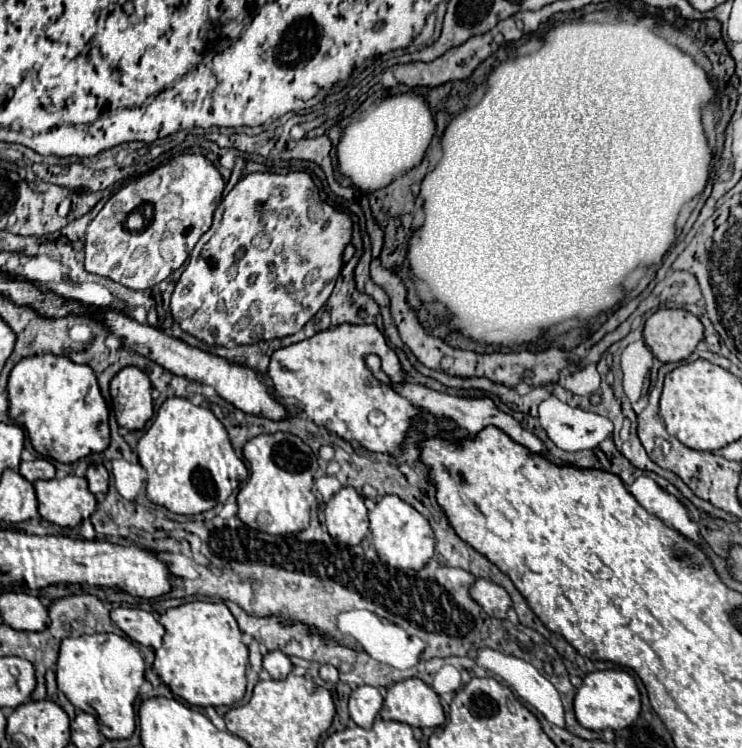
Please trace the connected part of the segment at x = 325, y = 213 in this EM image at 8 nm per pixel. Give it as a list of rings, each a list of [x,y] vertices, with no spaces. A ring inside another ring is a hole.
[[[251,173],[247,177],[241,177],[239,183],[223,197],[221,203],[223,203],[225,211],[223,211],[219,233],[203,245],[203,249],[199,251],[197,257],[189,259],[187,269],[181,273],[181,277],[175,285],[175,291],[171,297],[171,315],[173,315],[175,323],[189,335],[193,335],[209,345],[225,345],[229,341],[233,341],[237,345],[251,345],[257,341],[271,341],[271,339],[281,339],[281,337],[297,333],[323,307],[323,303],[327,301],[327,295],[331,295],[331,291],[335,287],[335,281],[343,267],[343,261],[341,261],[343,249],[351,241],[351,219],[345,213],[335,211],[329,203],[319,199],[317,187],[307,173],[287,173],[287,175]]]

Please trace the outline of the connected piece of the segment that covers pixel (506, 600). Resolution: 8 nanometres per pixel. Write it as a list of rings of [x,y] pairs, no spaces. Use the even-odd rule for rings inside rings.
[[[475,579],[469,587],[469,595],[489,617],[495,619],[505,619],[505,613],[511,607],[511,597],[507,591],[489,579]]]

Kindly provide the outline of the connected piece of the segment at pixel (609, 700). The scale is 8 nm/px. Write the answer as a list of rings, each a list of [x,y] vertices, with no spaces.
[[[607,669],[607,671],[595,671],[589,673],[575,695],[575,717],[577,721],[591,729],[625,729],[629,727],[641,713],[641,693],[637,689],[635,679],[621,669]]]

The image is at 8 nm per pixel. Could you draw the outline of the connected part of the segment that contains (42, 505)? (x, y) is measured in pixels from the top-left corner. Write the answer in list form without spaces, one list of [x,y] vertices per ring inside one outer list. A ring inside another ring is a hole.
[[[67,475],[63,479],[35,481],[39,513],[59,527],[77,527],[95,511],[95,497],[85,477]]]

